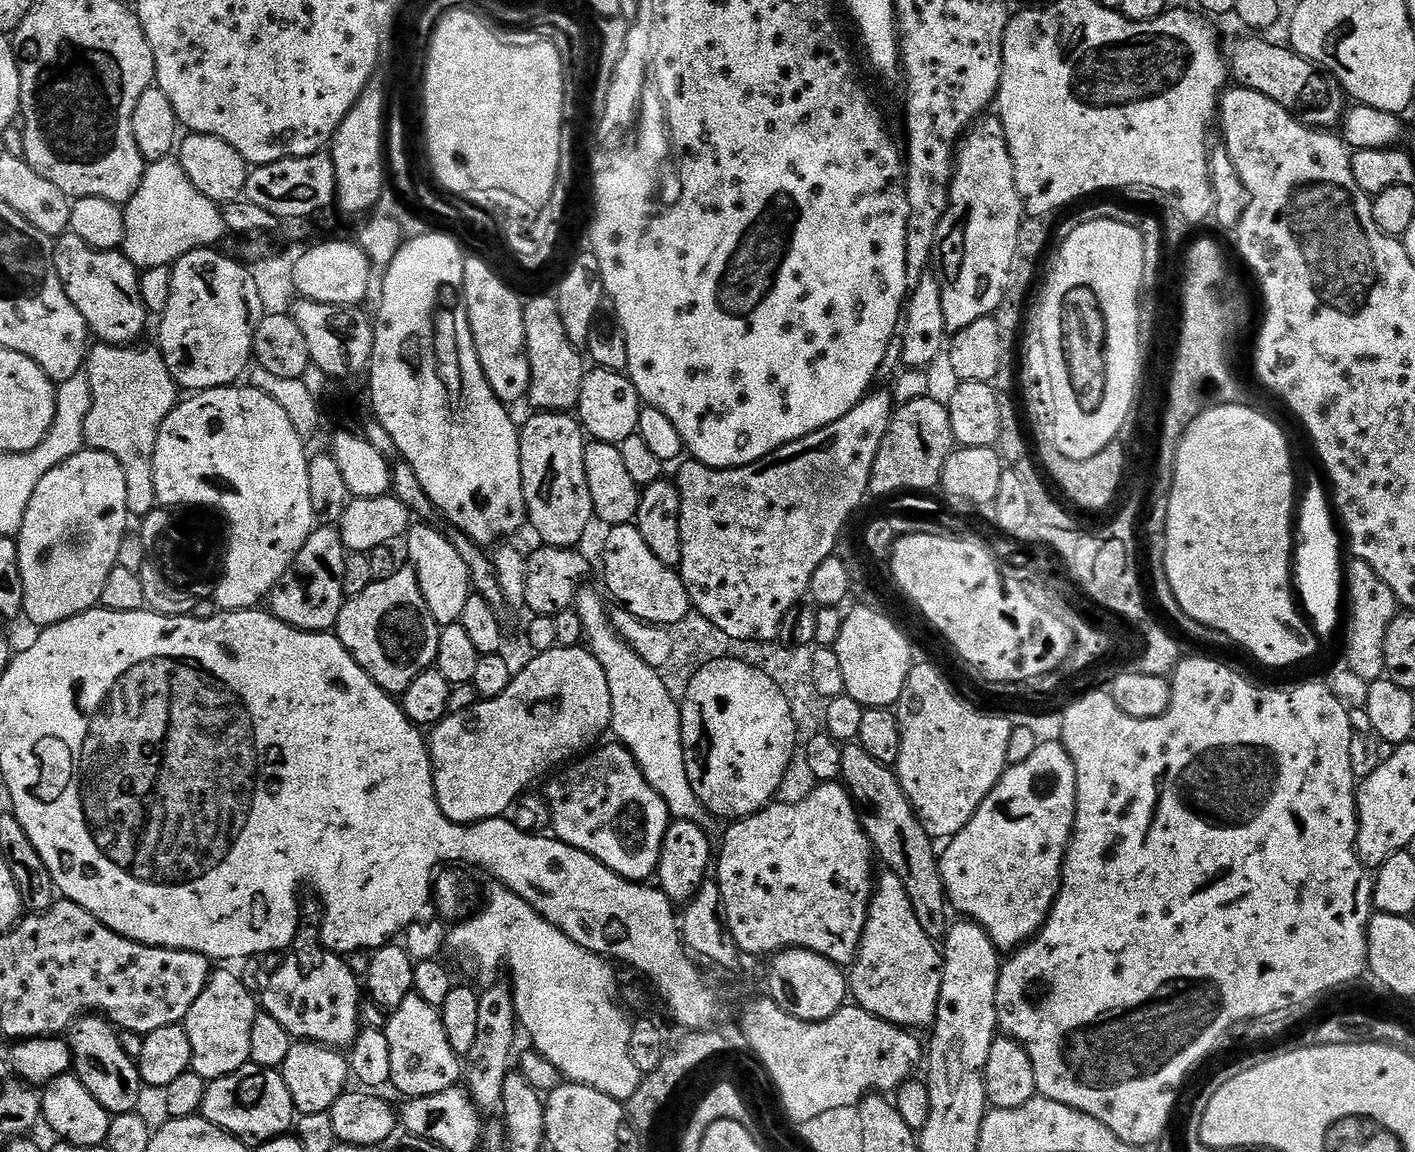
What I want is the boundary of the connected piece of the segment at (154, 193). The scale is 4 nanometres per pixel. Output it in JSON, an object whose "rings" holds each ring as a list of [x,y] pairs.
{"rings":[[[177,157],[151,161],[142,186],[124,206],[122,251],[137,269],[174,264],[192,249],[218,244],[227,233],[223,211],[186,177]]]}

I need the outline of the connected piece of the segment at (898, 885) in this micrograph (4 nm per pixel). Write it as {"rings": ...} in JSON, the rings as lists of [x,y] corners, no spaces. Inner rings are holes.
{"rings":[[[887,870],[881,873],[872,889],[872,901],[868,907],[860,946],[856,949],[856,959],[850,965],[850,996],[859,1007],[867,1008],[870,1014],[896,1024],[899,1028],[927,1029],[935,1021],[938,998],[942,994],[944,958],[937,941],[931,940],[918,923],[918,914],[914,914],[914,906],[910,906],[910,894],[906,894],[902,878]]]}

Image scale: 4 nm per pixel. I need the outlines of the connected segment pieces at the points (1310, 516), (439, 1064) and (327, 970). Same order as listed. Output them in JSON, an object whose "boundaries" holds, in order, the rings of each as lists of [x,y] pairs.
{"boundaries":[[[[1312,481],[1305,494],[1303,491],[1296,520],[1296,541],[1293,547],[1293,575],[1294,586],[1301,607],[1310,621],[1313,631],[1319,639],[1330,637],[1336,630],[1336,626],[1342,620],[1342,603],[1344,600],[1344,570],[1342,560],[1340,564],[1340,544],[1342,548],[1342,538],[1336,532],[1336,522],[1330,505],[1330,500],[1326,498],[1326,486],[1318,481]]],[[[407,996],[394,1010],[383,1027],[390,1046],[390,1081],[404,1098],[439,1094],[442,1090],[457,1087],[462,1080],[462,1060],[454,1054],[450,1038],[446,1038],[446,1026],[442,1026],[440,1009],[430,1006],[422,997]]],[[[323,946],[309,952],[293,951],[283,957],[284,965],[273,974],[264,988],[263,1011],[269,1012],[297,1041],[311,1040],[329,1048],[344,1050],[351,1046],[362,1029],[362,980],[341,953],[330,952]]]]}

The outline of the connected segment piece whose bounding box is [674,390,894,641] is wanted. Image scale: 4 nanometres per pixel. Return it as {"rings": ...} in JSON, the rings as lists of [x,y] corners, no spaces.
{"rings":[[[869,391],[864,399],[850,410],[838,422],[818,430],[801,440],[790,442],[782,446],[777,452],[772,452],[766,458],[762,458],[753,464],[747,464],[741,468],[711,468],[705,464],[699,464],[694,459],[689,459],[688,464],[679,465],[680,473],[674,476],[674,483],[680,489],[680,537],[682,538],[682,558],[678,565],[678,573],[684,580],[685,588],[689,592],[689,598],[695,605],[699,605],[707,616],[711,616],[716,624],[732,636],[751,637],[756,640],[775,641],[780,635],[780,627],[786,618],[786,614],[795,604],[801,603],[809,595],[808,587],[814,578],[814,570],[826,562],[826,558],[837,551],[836,539],[844,528],[844,523],[856,512],[856,507],[863,502],[864,496],[869,495],[868,483],[874,466],[874,458],[886,438],[886,430],[892,421],[894,411],[894,396],[891,391]]]}

